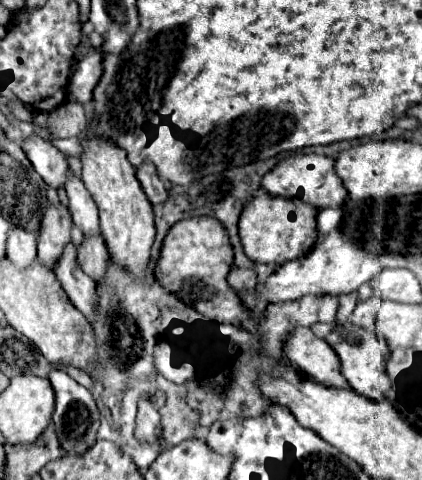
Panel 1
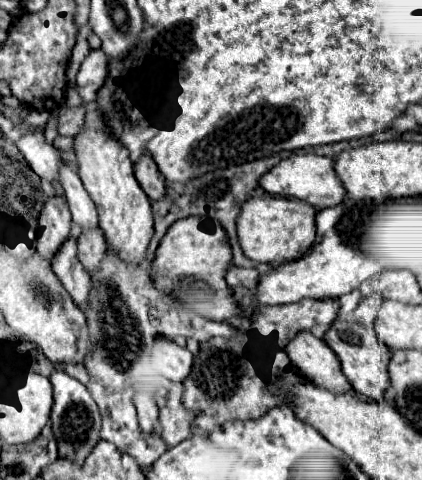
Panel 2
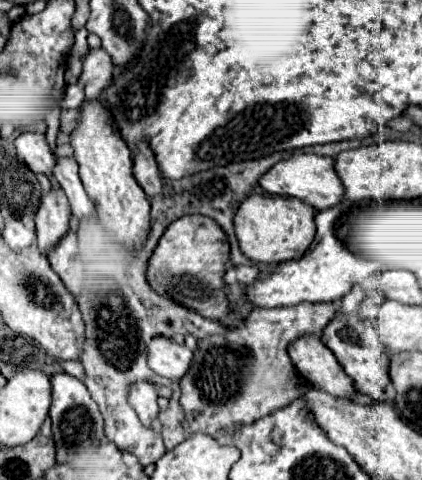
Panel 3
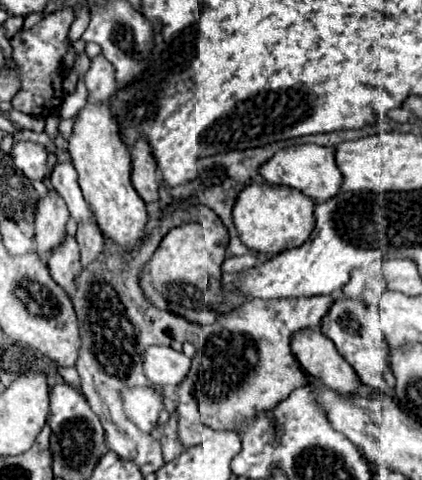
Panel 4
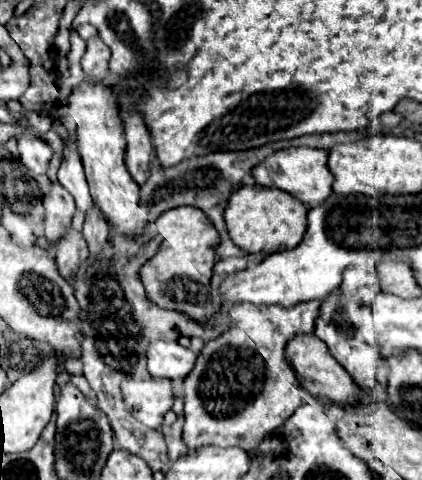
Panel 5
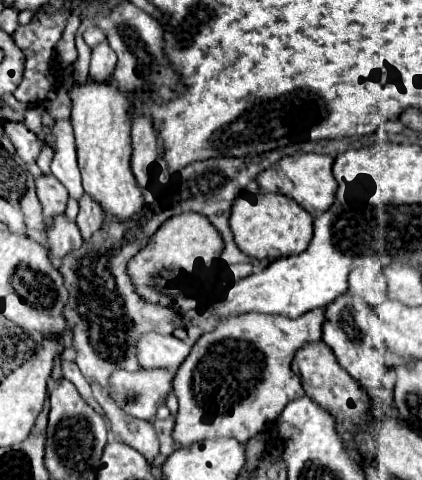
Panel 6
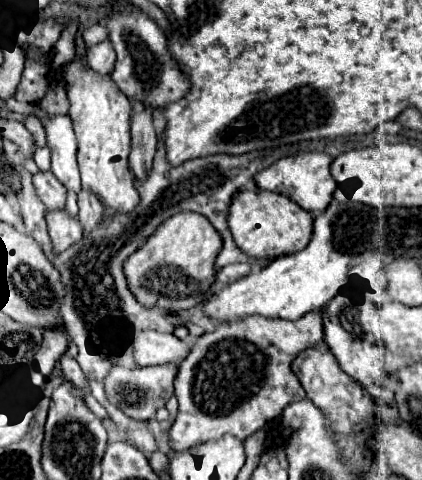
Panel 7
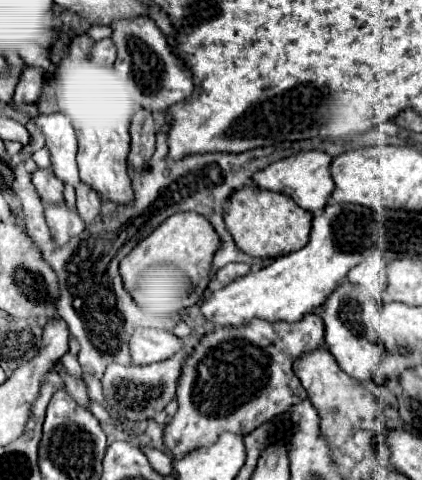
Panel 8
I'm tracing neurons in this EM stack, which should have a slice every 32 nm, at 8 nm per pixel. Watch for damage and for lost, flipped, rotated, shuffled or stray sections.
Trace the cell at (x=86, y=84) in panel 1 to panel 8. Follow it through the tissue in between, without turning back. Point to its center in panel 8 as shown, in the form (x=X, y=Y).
(x=104, y=55)

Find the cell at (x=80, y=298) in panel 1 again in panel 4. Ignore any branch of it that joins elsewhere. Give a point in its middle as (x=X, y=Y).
(x=64, y=265)

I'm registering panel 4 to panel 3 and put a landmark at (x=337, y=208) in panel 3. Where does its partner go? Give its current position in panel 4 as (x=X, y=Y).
(x=338, y=198)

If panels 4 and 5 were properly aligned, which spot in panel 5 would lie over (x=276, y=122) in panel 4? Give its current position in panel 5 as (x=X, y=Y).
(x=269, y=125)

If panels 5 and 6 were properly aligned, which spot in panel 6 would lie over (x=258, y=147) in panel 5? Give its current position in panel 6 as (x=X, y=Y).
(x=264, y=154)

